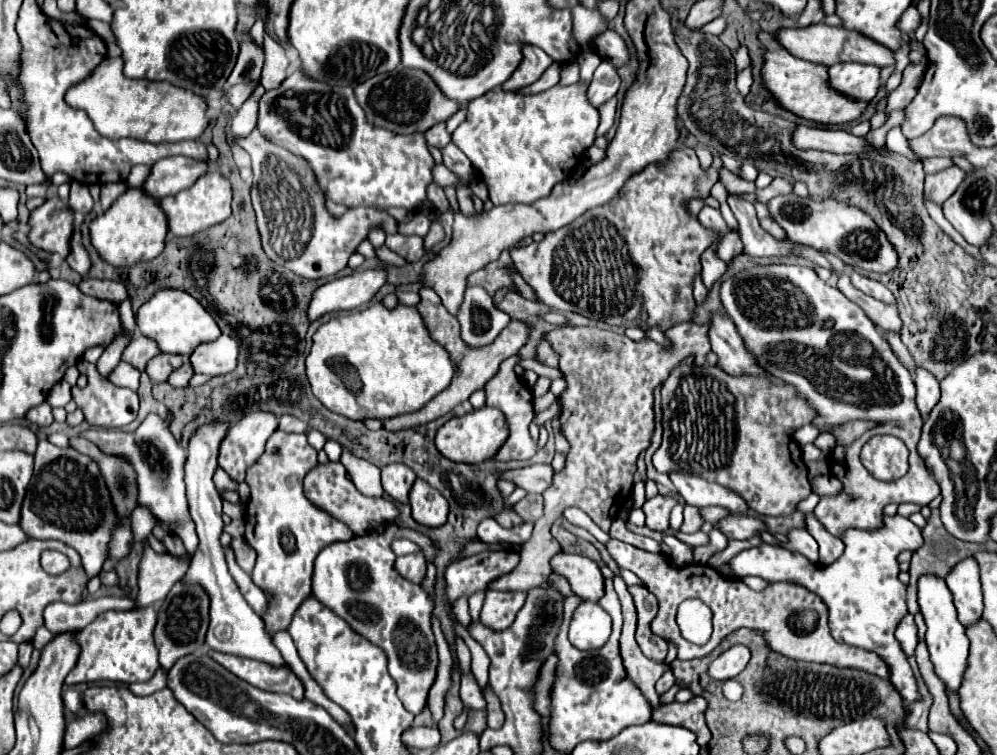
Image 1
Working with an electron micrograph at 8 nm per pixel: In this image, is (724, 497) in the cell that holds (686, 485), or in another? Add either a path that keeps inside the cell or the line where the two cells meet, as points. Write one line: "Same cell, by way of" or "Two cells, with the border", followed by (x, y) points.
Same cell, by way of (692, 496)

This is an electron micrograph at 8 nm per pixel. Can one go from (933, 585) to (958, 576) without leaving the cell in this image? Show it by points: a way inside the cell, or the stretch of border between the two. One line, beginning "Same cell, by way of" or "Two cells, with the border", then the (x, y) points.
Two cells, with the border (945, 579), (948, 588), (952, 591), (954, 606), (956, 607), (958, 618), (965, 627)

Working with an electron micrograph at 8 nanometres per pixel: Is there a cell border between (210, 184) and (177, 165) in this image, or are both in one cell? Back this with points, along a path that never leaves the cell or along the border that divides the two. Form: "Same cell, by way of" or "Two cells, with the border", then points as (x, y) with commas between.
Two cells, with the border (160, 201), (162, 198), (166, 198), (166, 196), (175, 196), (181, 191), (191, 188), (196, 183), (196, 180), (204, 177), (211, 168)

